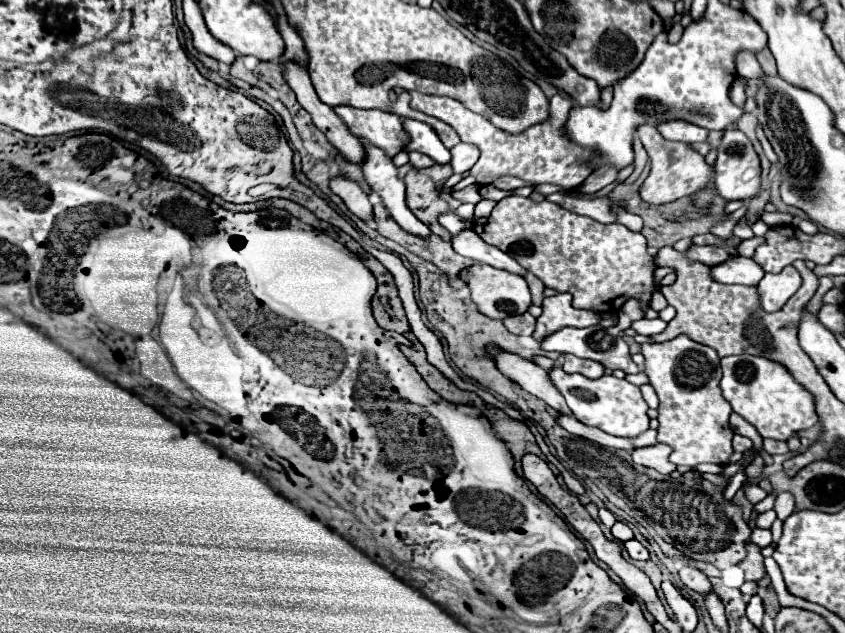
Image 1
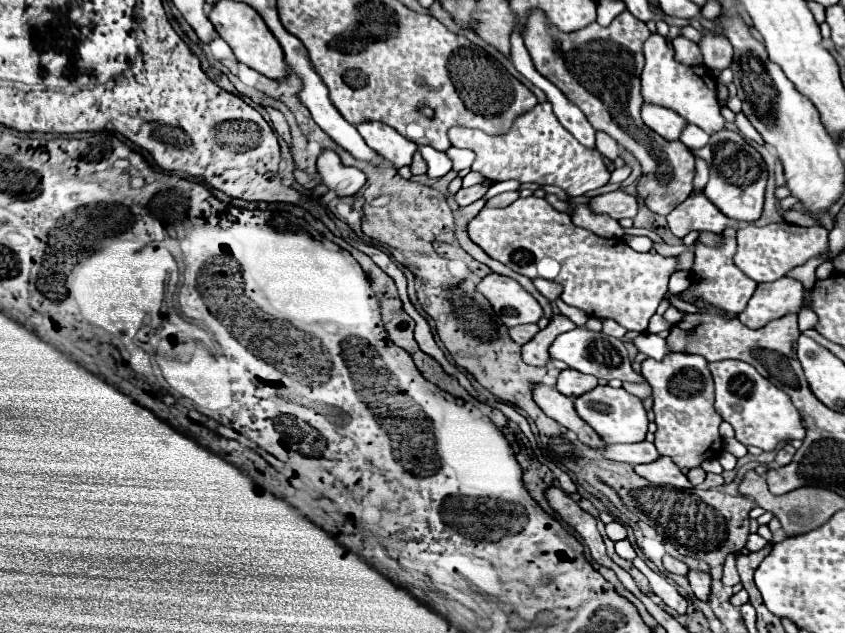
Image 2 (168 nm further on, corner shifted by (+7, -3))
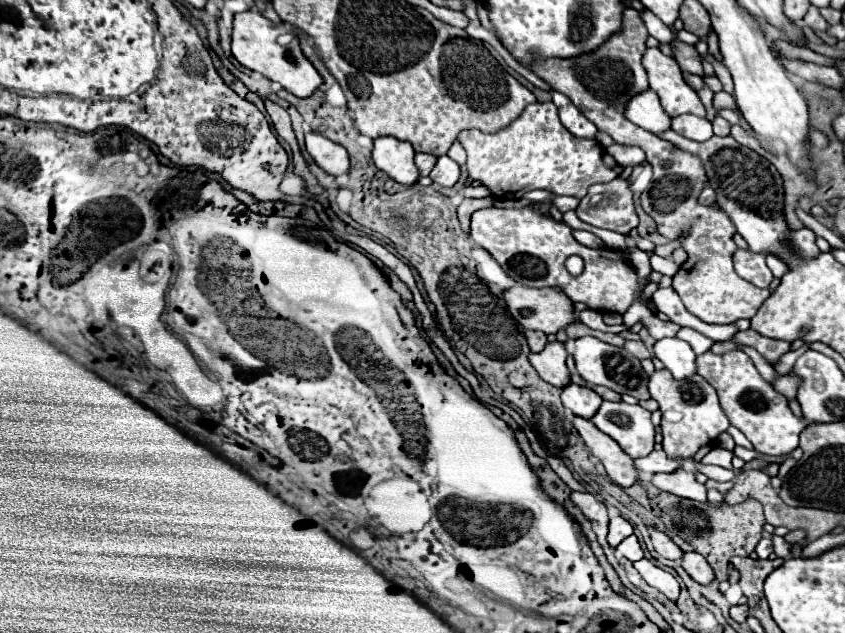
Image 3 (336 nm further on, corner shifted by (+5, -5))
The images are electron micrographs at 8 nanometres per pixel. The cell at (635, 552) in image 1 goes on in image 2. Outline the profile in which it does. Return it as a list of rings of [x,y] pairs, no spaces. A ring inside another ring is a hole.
[[[619,540],[617,544],[615,544],[615,552],[621,556],[621,558],[625,558],[625,560],[633,560],[637,554],[635,554],[635,550],[633,550],[633,546],[629,544],[629,540]]]

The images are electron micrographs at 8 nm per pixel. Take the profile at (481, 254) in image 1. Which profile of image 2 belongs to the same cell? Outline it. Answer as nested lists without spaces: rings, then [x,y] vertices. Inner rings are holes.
[[[535,278],[535,288],[545,296],[549,298],[551,302],[555,302],[559,296],[561,296],[561,284],[557,282],[551,282],[551,280],[543,280],[543,278]]]

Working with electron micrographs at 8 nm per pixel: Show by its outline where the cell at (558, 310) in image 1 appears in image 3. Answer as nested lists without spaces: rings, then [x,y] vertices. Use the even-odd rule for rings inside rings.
[[[559,340],[547,342],[543,352],[531,352],[529,354],[529,362],[537,370],[537,374],[545,382],[559,386],[559,388],[569,384],[569,370],[565,366],[565,358],[567,358],[565,342],[559,342]]]

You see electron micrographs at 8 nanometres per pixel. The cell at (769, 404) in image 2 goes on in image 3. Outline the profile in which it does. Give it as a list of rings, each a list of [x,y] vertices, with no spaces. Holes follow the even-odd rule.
[[[735,350],[721,356],[705,352],[697,356],[697,372],[717,390],[721,408],[729,418],[731,426],[739,428],[757,452],[769,456],[783,456],[791,454],[797,448],[799,432],[805,428],[805,422],[801,422],[791,412],[787,398],[775,392],[773,386],[763,380],[753,360],[745,352]]]

